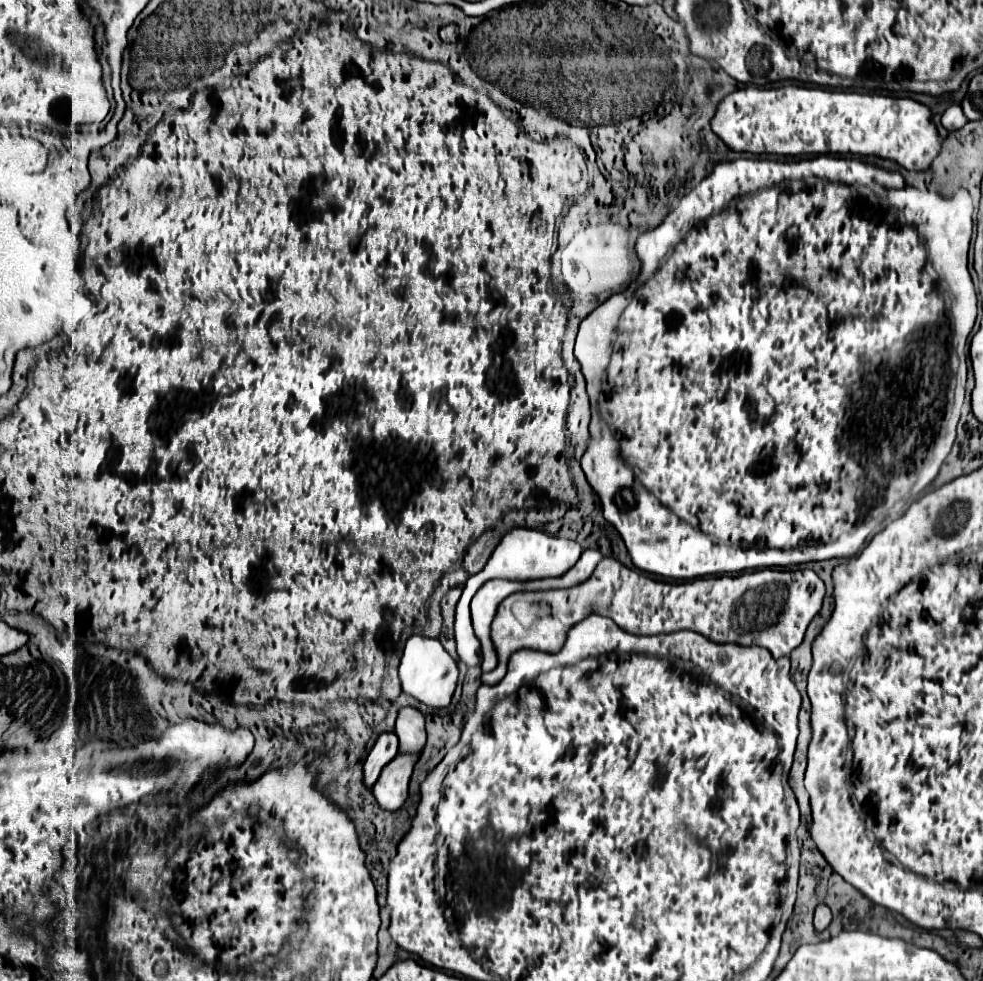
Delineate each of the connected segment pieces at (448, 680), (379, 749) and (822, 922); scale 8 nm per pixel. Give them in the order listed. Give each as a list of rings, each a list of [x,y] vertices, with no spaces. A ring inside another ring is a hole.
[[[411,635],[407,639],[401,663],[399,663],[399,681],[401,691],[417,699],[419,703],[431,707],[431,709],[445,709],[451,703],[455,685],[457,685],[457,663],[451,659],[451,655],[443,649],[443,645],[437,639]]]
[[[383,733],[379,735],[377,743],[373,745],[371,753],[367,755],[363,763],[363,785],[371,789],[375,781],[379,779],[383,767],[393,761],[397,755],[397,735],[395,733]]]
[[[817,905],[815,909],[815,929],[823,931],[831,923],[831,909],[827,905]]]

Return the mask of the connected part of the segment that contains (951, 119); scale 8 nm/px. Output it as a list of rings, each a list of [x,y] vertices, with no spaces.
[[[949,105],[943,115],[941,115],[941,125],[947,129],[947,131],[957,131],[961,129],[963,125],[967,123],[967,117],[963,115],[961,107],[959,105]]]

